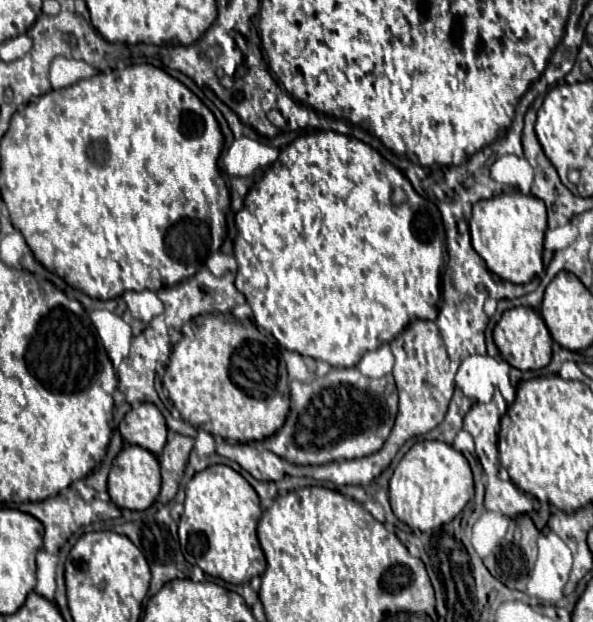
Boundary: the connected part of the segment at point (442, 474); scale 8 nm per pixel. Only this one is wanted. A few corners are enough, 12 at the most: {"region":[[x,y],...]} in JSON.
{"region":[[420,441],[390,479],[394,515],[430,531],[474,497],[466,457]]}

